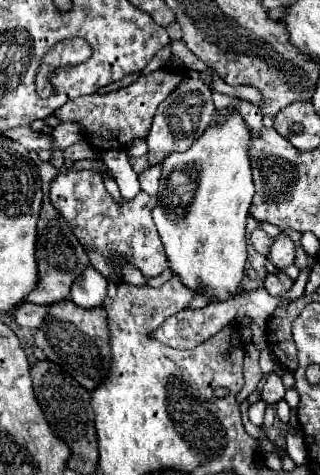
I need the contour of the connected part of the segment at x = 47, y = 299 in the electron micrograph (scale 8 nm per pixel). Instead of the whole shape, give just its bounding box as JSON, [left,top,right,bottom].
[28,199,90,305]

